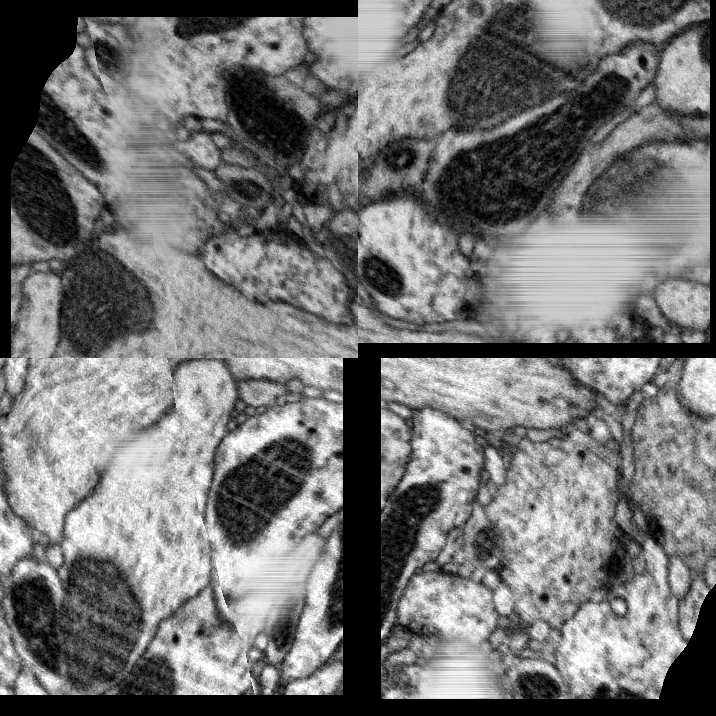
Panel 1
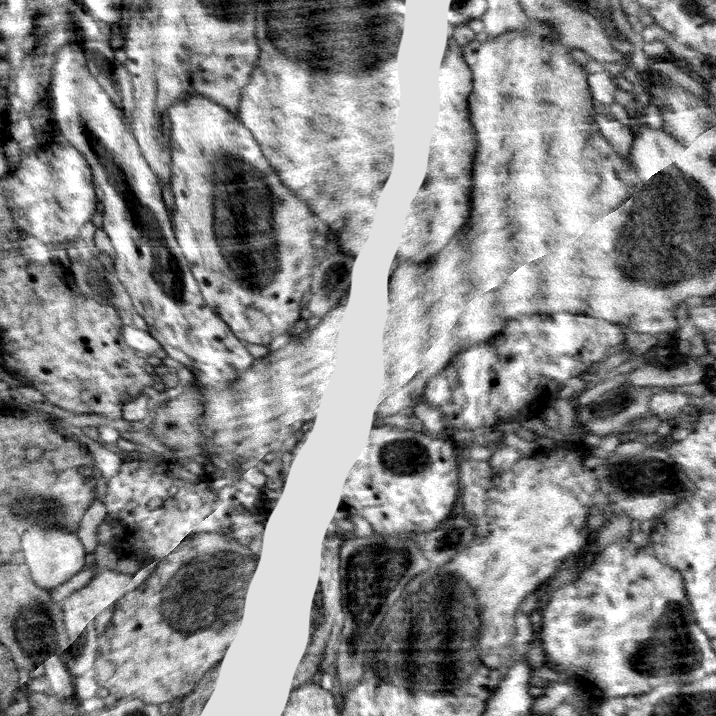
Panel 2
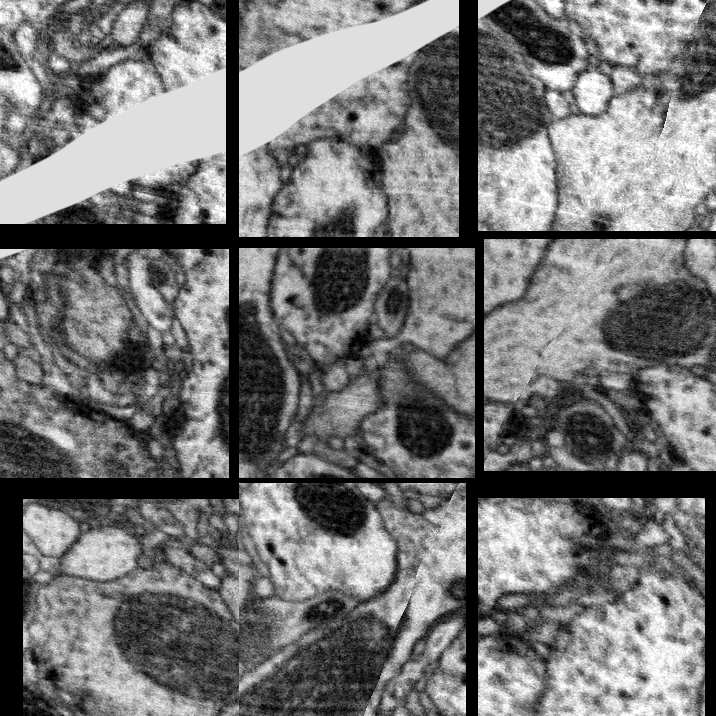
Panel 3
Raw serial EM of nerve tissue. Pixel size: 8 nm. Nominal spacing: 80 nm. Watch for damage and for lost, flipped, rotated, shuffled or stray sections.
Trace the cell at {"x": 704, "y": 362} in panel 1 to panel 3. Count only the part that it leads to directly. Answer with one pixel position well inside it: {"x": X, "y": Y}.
{"x": 55, "y": 531}

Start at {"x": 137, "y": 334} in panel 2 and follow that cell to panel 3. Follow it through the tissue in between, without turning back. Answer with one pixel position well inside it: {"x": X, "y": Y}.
{"x": 155, "y": 311}

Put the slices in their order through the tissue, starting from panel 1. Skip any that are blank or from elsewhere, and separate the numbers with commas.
1, 2, 3

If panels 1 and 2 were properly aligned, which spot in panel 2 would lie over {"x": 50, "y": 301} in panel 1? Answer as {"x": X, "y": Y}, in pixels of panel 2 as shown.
{"x": 715, "y": 179}

